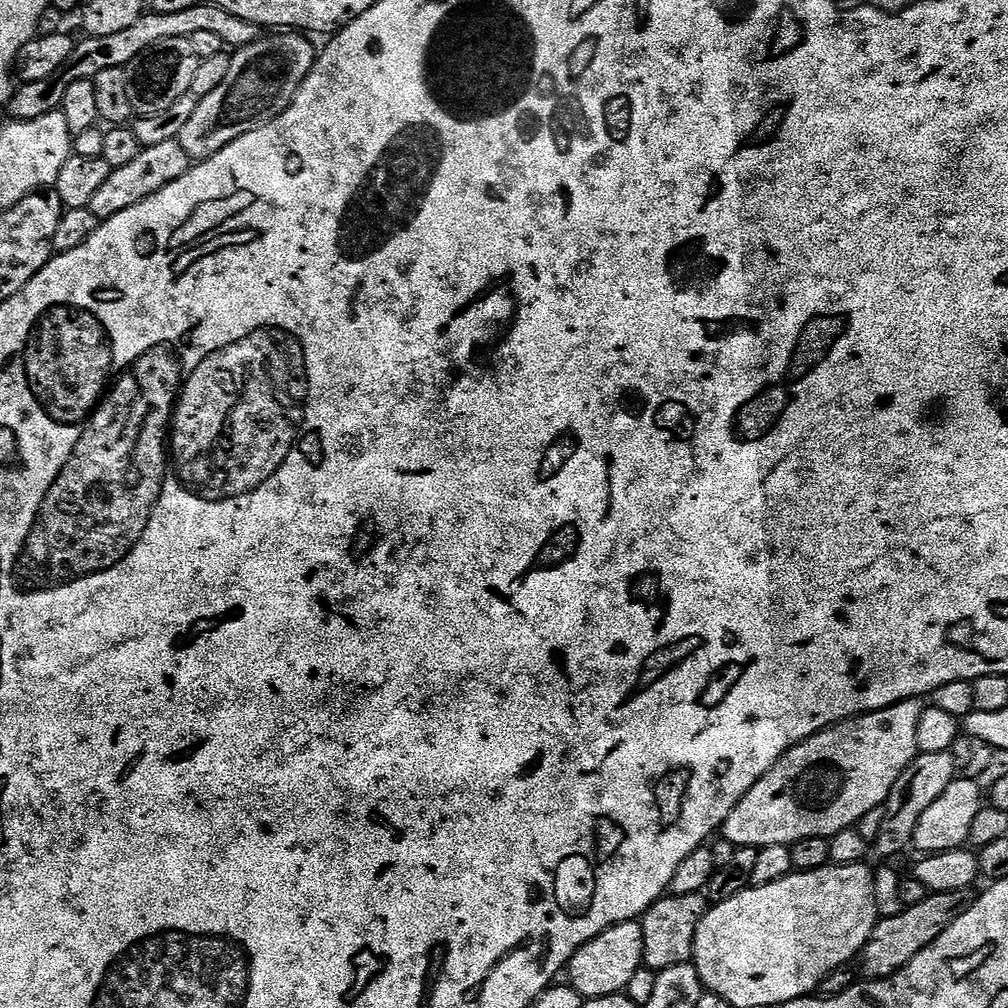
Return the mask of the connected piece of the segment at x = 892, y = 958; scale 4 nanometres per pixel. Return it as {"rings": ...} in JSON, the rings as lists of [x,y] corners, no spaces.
{"rings":[[[975,887],[963,888],[961,892],[934,892],[918,902],[918,906],[904,907],[902,914],[894,914],[894,918],[877,919],[867,946],[858,957],[863,975],[869,980],[885,980],[898,974],[898,970],[914,962],[914,958],[918,958],[918,954],[922,954],[926,946],[946,934],[946,930],[954,926],[957,918],[970,910],[970,906],[974,906],[977,895]]]}

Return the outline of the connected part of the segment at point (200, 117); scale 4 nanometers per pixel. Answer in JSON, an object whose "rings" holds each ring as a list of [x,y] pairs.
{"rings":[[[280,30],[275,34],[261,35],[260,39],[231,53],[232,61],[226,78],[218,85],[218,90],[197,99],[194,114],[182,129],[180,145],[193,162],[210,159],[214,154],[218,154],[218,150],[230,146],[230,142],[242,138],[256,128],[261,128],[271,120],[278,119],[292,105],[302,82],[306,82],[306,78],[312,73],[312,68],[316,64],[318,48],[308,40],[311,39],[299,31]]]}

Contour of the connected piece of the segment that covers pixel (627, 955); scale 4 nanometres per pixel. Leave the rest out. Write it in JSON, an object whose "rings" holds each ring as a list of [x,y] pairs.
{"rings":[[[629,922],[626,924],[615,924],[607,928],[602,934],[588,940],[574,954],[574,958],[566,965],[566,976],[570,986],[578,990],[578,994],[587,999],[602,998],[603,996],[618,996],[627,989],[630,978],[634,978],[634,970],[638,970],[644,963],[644,939],[639,923]]]}

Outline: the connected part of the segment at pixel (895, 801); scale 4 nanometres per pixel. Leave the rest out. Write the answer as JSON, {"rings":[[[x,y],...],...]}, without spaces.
{"rings":[[[920,752],[902,770],[898,782],[894,782],[894,790],[890,790],[887,800],[882,805],[884,817],[880,820],[880,829],[874,836],[874,852],[880,856],[896,856],[899,852],[909,851],[912,848],[912,839],[914,830],[918,827],[918,818],[922,818],[922,813],[931,806],[938,794],[946,790],[953,780],[958,776],[958,765],[951,752],[939,752],[930,754],[929,752]]]}

